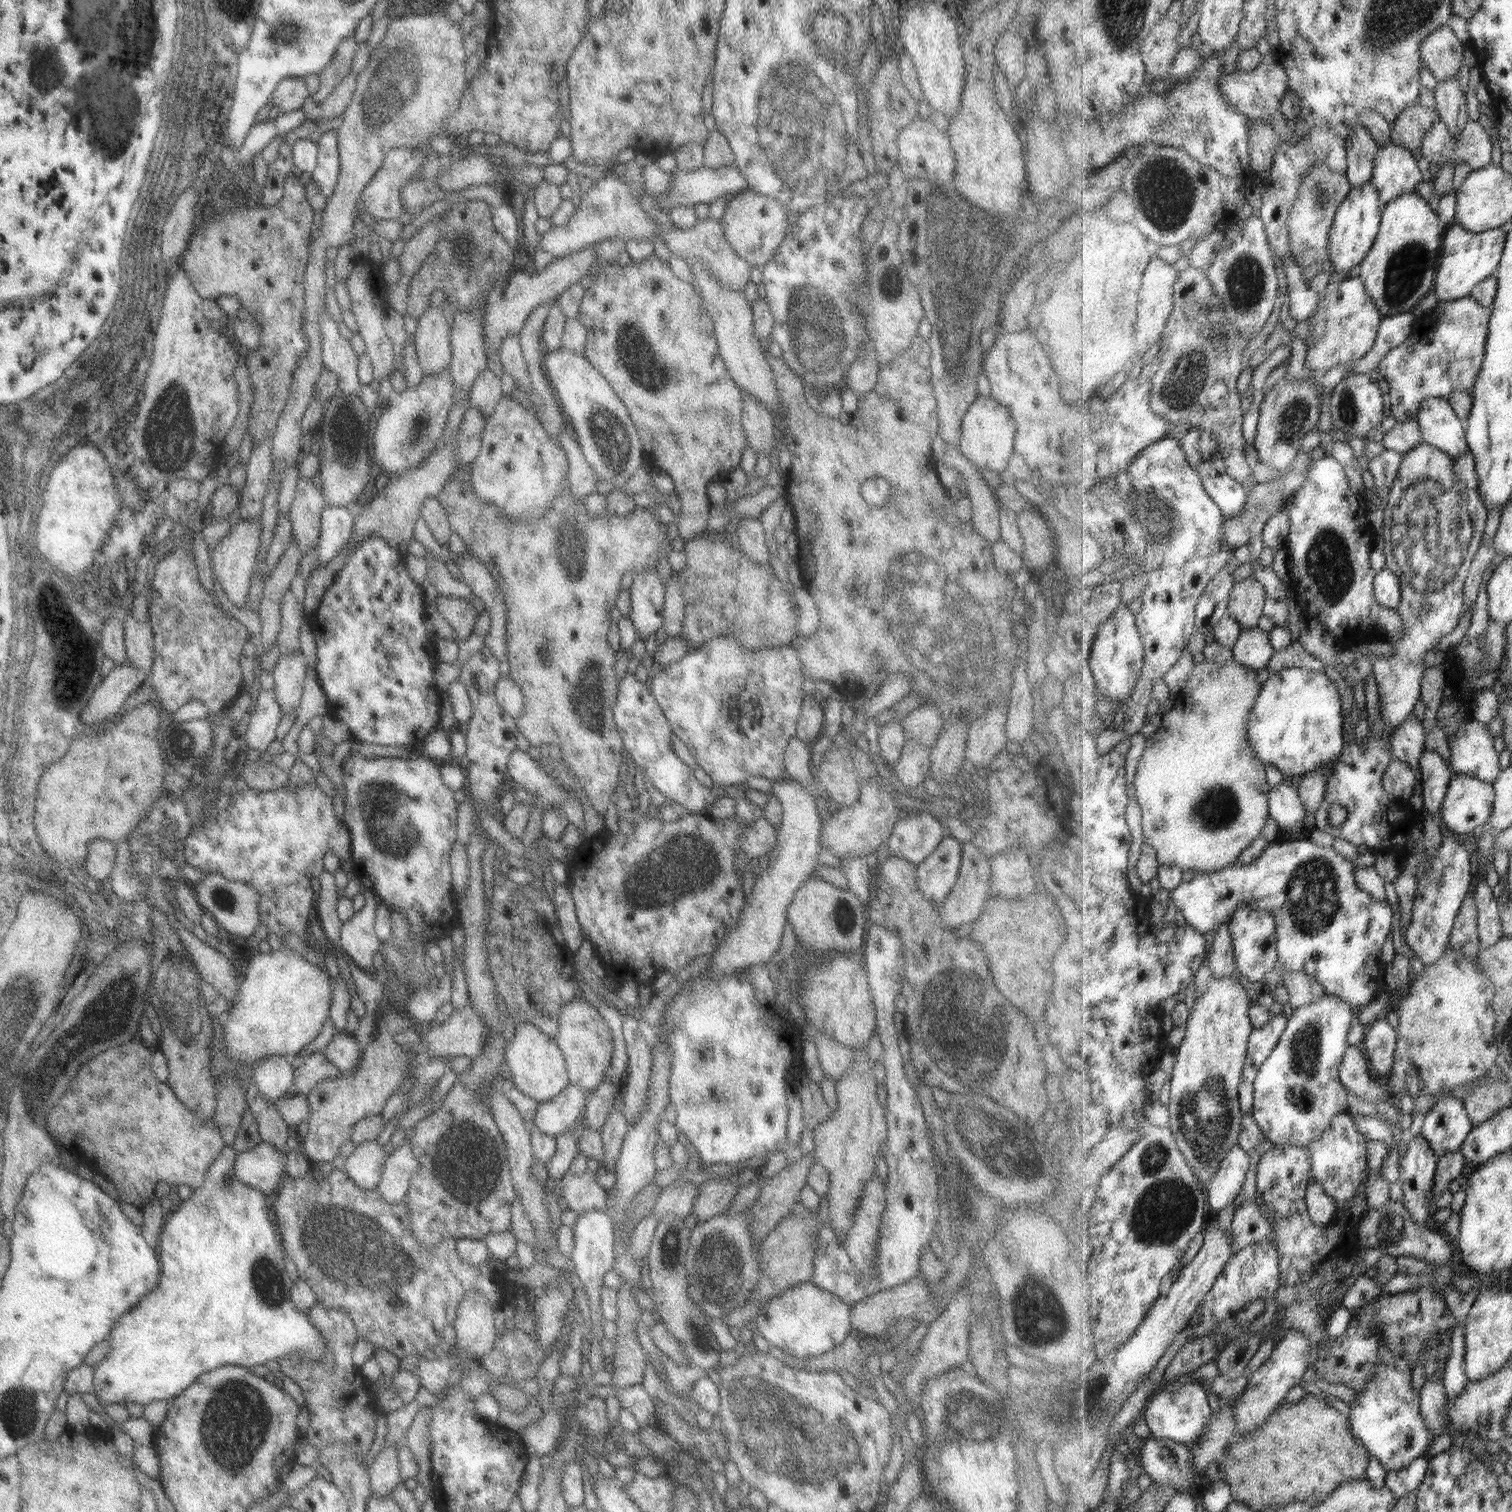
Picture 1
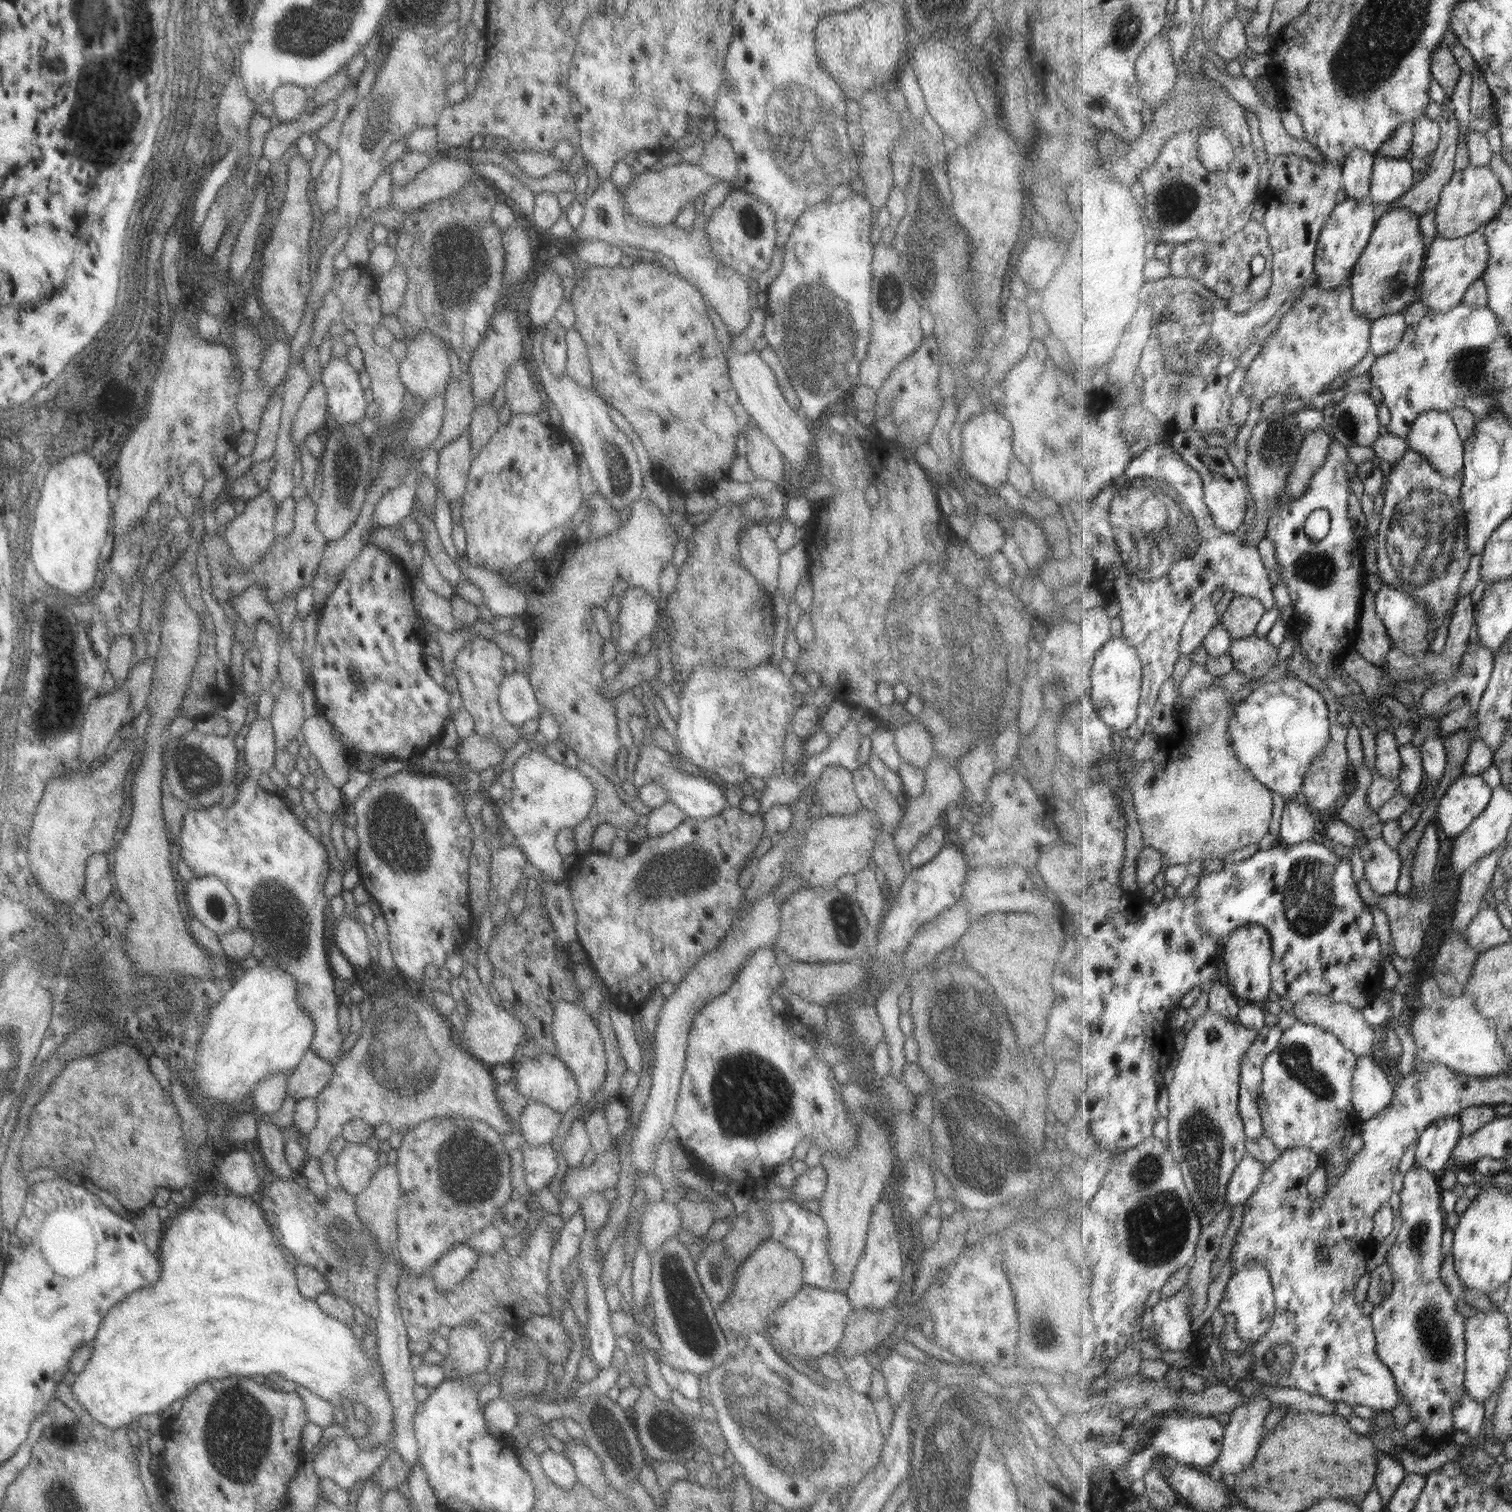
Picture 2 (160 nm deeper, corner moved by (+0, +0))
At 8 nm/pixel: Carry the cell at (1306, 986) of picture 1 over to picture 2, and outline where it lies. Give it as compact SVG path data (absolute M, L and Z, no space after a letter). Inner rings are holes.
M1312 992L1304 996L1302 1000L1293 1003L1293 1011L1291 1013L1304 1023L1307 1022L1315 1026L1321 1026L1323 1030L1331 1031L1358 1058L1372 1057L1377 1051L1379 1034L1375 1032L1374 1026L1367 1022L1364 1012L1357 1010L1357 1008L1350 1004L1338 1003L1326 994Z

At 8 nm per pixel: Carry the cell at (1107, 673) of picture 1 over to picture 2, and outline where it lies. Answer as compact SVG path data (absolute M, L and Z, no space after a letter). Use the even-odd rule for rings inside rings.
M1119 628L1116 634L1105 644L1105 647L1095 656L1092 668L1092 691L1090 696L1101 720L1105 722L1116 735L1116 738L1126 736L1127 730L1138 720L1140 703L1142 702L1143 663L1137 648L1129 645L1125 634Z

